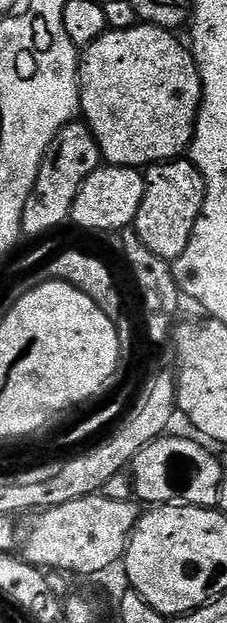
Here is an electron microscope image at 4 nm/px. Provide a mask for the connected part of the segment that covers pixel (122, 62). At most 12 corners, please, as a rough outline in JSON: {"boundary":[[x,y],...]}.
{"boundary":[[168,28],[107,30],[79,56],[104,163],[188,153],[192,51]]}

